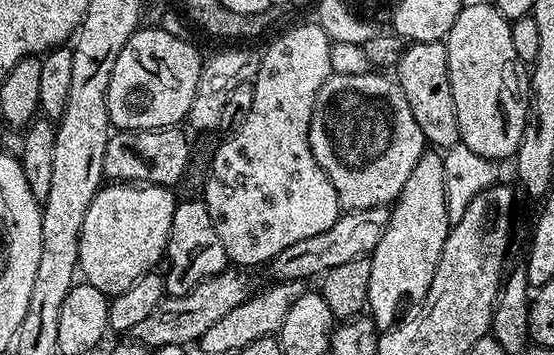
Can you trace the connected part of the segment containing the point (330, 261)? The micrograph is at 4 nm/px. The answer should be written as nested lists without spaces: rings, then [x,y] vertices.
[[[368,208],[367,210],[346,211],[335,222],[335,226],[323,230],[323,234],[315,234],[311,238],[302,238],[292,246],[287,246],[283,254],[271,261],[274,281],[300,280],[320,278],[330,272],[335,266],[343,266],[343,262],[355,262],[355,258],[366,258],[379,246],[379,238],[383,238],[383,230],[389,221],[390,209]]]

